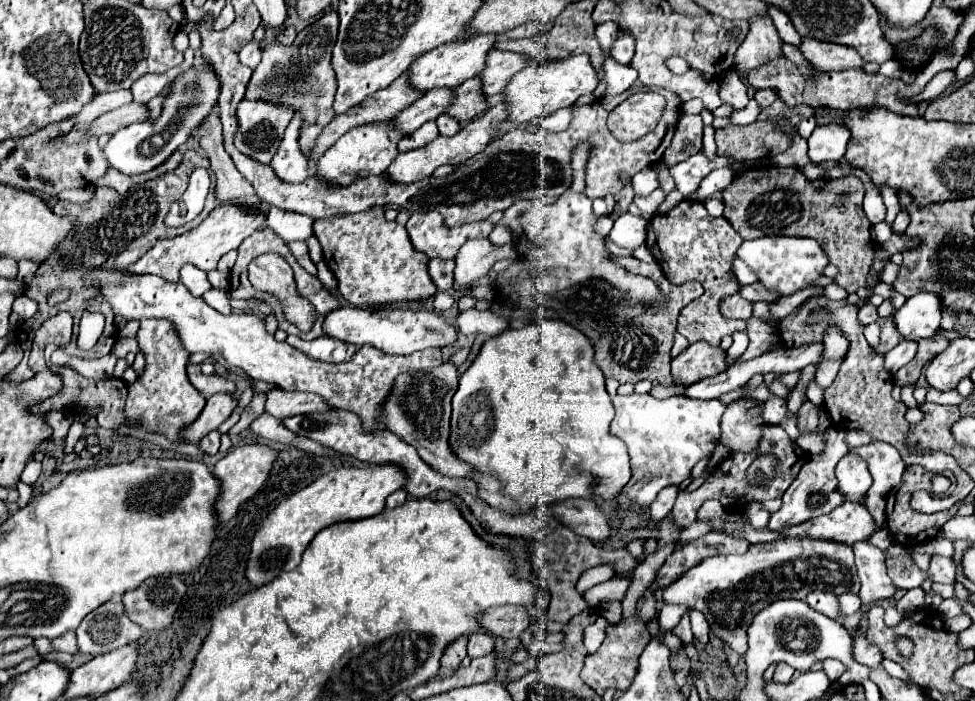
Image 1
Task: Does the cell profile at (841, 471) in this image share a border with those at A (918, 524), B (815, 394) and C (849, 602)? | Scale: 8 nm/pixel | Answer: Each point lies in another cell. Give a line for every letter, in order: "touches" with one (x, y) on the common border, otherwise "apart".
A: apart
B: apart
C: apart

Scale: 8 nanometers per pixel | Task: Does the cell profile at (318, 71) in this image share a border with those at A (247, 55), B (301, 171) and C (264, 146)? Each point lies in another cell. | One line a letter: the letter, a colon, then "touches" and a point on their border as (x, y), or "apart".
A: touches (260, 57)
B: touches (299, 135)
C: touches (271, 103)

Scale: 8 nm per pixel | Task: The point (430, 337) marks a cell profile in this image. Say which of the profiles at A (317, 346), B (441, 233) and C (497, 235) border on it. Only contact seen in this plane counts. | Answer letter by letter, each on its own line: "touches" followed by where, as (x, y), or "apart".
A: touches (341, 340)
B: apart
C: apart

